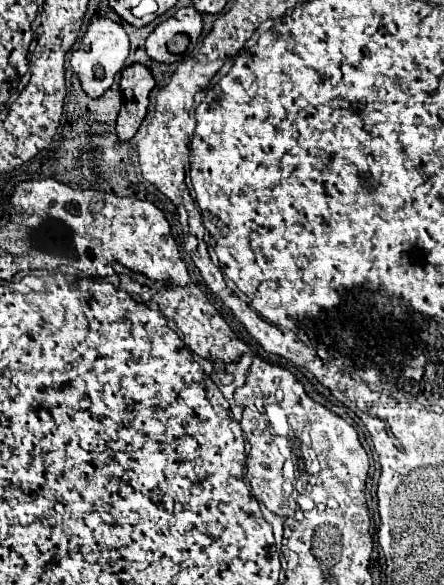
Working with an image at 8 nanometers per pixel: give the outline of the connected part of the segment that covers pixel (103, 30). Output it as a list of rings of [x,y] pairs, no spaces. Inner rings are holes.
[[[99,17],[99,19],[93,19],[91,25],[87,27],[85,37],[81,39],[81,49],[71,53],[71,67],[73,67],[75,75],[79,77],[83,91],[89,97],[97,99],[113,85],[113,79],[125,67],[127,57],[129,57],[129,37],[127,37],[123,25],[115,23],[111,19]]]

